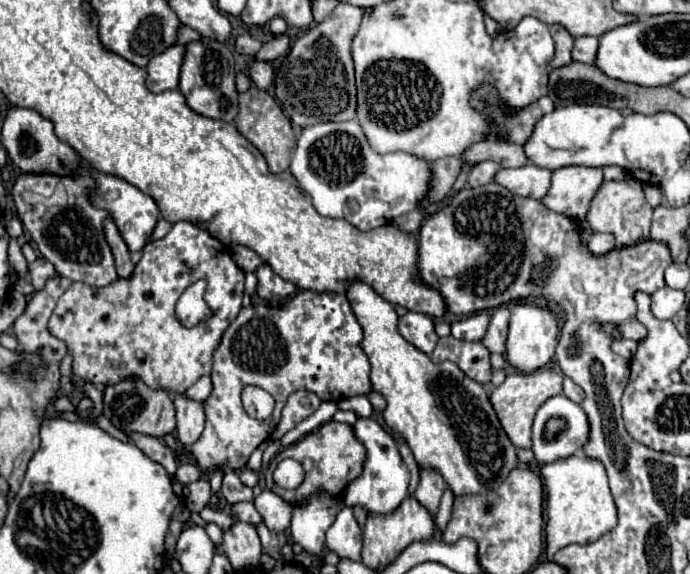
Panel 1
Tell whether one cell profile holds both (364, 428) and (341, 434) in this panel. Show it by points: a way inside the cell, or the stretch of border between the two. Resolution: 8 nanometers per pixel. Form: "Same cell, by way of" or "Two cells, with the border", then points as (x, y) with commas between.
Two cells, with the border (343, 500), (347, 485), (352, 480), (358, 479), (361, 476), (365, 461), (367, 460), (367, 450), (364, 450), (364, 445), (356, 438), (353, 426)

